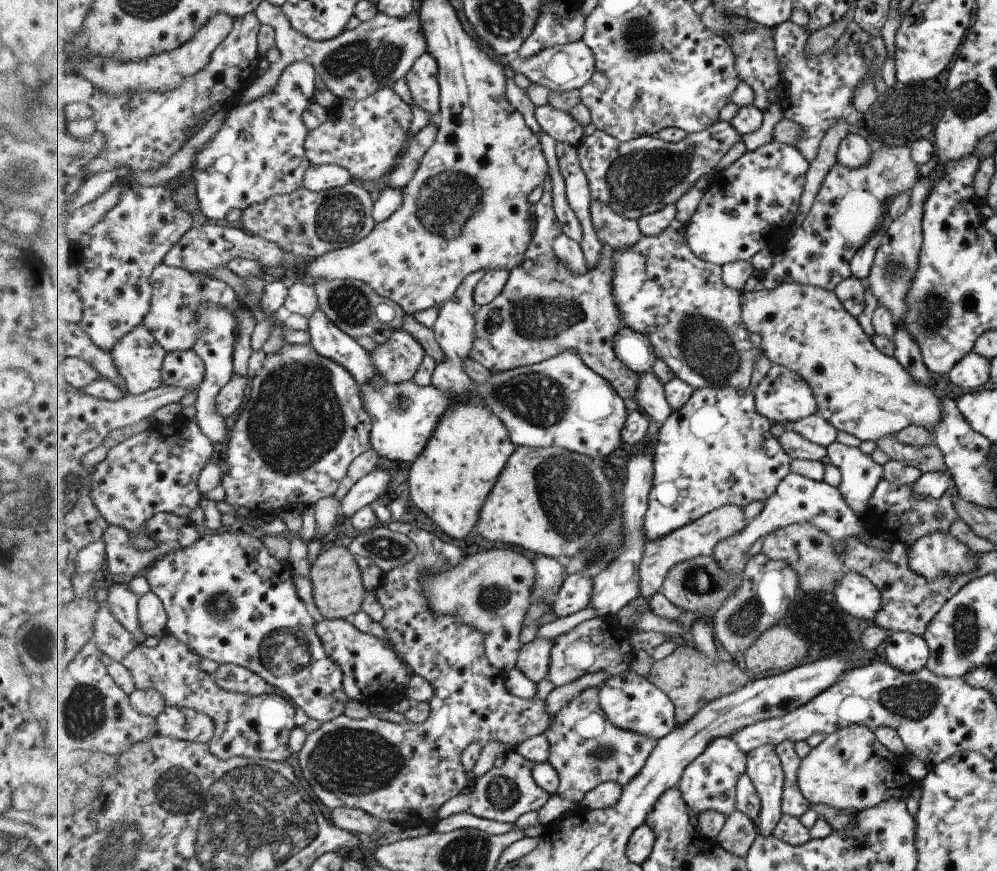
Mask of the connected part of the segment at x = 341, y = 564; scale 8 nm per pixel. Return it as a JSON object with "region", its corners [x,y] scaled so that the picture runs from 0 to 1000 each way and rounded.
{"region":[[[336,622],[335,626],[322,634],[314,646],[311,656],[311,666],[314,668],[315,691],[314,699],[326,711],[350,711],[362,703],[366,691],[367,674],[363,666],[364,654],[358,651],[358,643],[352,636],[347,622]]]}

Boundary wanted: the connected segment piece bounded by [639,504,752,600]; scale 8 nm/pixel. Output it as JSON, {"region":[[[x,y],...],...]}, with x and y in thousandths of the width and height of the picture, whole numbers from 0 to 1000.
{"region":[[[737,579],[725,581],[720,586],[715,586],[712,590],[707,590],[701,598],[695,599],[685,607],[677,608],[673,613],[655,622],[647,622],[647,636],[645,645],[641,650],[643,657],[643,682],[646,687],[652,688],[664,679],[665,670],[669,666],[673,654],[683,645],[691,644],[699,639],[716,639],[719,627],[737,613],[745,611],[754,597],[749,597],[747,586]]]}

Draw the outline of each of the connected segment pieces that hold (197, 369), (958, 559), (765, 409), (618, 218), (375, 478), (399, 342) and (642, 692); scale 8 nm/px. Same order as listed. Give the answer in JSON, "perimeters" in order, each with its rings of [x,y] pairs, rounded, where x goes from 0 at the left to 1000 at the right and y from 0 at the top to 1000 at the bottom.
{"perimeters":[[[[195,402],[170,404],[163,416],[163,442],[197,450],[207,435],[207,418]]],[[[937,610],[926,613],[910,631],[910,652],[926,661],[930,668],[939,664],[960,664],[964,659],[980,657],[980,638],[952,611]]],[[[776,418],[769,434],[755,450],[761,476],[771,480],[775,486],[794,488],[801,482],[817,478],[820,471],[820,462],[818,462],[816,448],[811,439],[803,429],[799,429],[787,420]]],[[[594,230],[593,245],[597,266],[609,287],[631,289],[643,278],[646,270],[639,254],[619,246],[615,239],[609,239],[609,234],[601,230]]],[[[376,537],[372,544],[364,546],[359,556],[348,567],[343,576],[342,591],[350,597],[360,589],[360,586],[373,581],[376,574],[384,572],[392,558],[392,540]]],[[[393,381],[385,395],[370,406],[388,439],[402,441],[416,435],[429,405],[410,381]]],[[[629,769],[620,776],[613,777],[602,790],[602,808],[605,817],[609,820],[609,827],[613,827],[615,834],[621,834],[621,836],[625,836],[625,838],[633,838],[633,840],[645,843],[645,845],[649,845],[649,847],[657,847],[659,852],[671,845],[680,834],[678,812],[673,805],[672,799],[657,788],[656,784],[653,784],[649,777],[645,778],[645,776],[641,776],[637,769]]]]}

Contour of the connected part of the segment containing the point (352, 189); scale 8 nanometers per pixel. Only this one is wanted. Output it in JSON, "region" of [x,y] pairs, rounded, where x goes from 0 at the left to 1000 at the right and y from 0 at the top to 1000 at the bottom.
{"region":[[[354,207],[347,214],[325,220],[303,215],[293,223],[270,227],[267,232],[250,237],[243,246],[241,258],[250,269],[276,278],[298,294],[313,297],[362,278],[374,266],[378,255],[372,223]]]}

